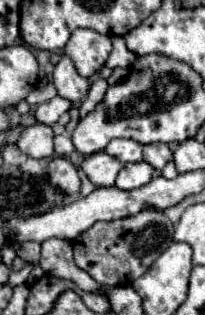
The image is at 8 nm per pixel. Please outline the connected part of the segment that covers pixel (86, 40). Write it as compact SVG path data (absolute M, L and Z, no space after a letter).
M76 30L68 40L64 54L70 56L80 76L92 78L106 64L110 50L112 42L108 36L102 36L96 30Z

